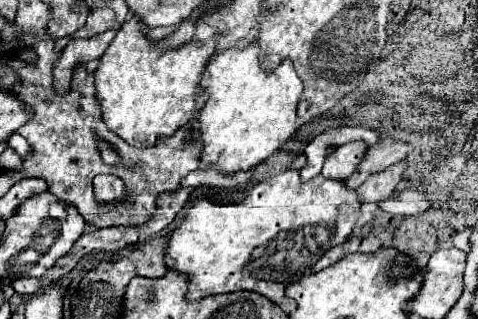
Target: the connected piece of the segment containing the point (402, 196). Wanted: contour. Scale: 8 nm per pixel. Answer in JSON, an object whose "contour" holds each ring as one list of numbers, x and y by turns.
{"contour":[[415,189,394,192,389,199,379,203,379,207,387,213,397,213,397,215,407,215,407,217,425,213,427,209,431,209,431,205,433,203,427,199,427,195,423,195]]}

